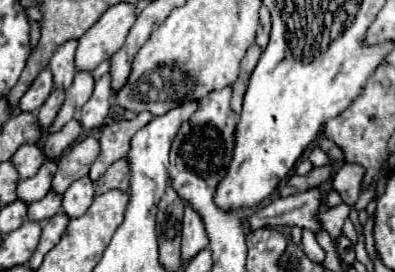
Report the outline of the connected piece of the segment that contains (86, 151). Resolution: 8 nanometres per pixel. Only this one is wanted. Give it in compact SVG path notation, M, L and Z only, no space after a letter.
M85 136L83 140L75 142L63 156L61 156L61 172L55 172L53 176L53 190L63 194L73 180L79 180L89 174L89 168L93 160L99 156L99 140L95 136Z

